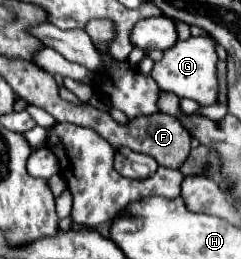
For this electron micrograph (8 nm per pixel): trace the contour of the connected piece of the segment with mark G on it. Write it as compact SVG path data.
M191 37L187 41L177 41L175 47L167 49L163 59L153 65L151 77L155 79L155 83L159 85L161 91L169 91L169 93L175 93L177 97L193 99L199 105L211 105L218 100L215 67L217 67L215 41L209 37Z

